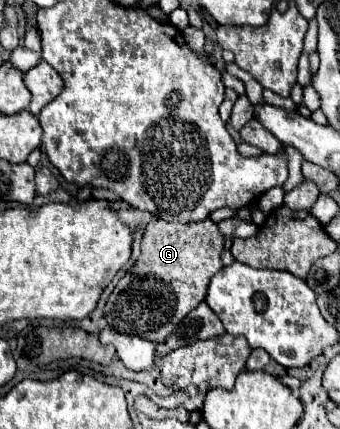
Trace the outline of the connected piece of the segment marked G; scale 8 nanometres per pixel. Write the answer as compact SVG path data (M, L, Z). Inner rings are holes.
M211 217L195 221L193 225L173 225L165 219L151 221L141 241L139 261L109 295L105 305L107 323L121 333L163 343L167 335L173 333L173 327L205 301L209 279L223 269L223 245L225 237Z

